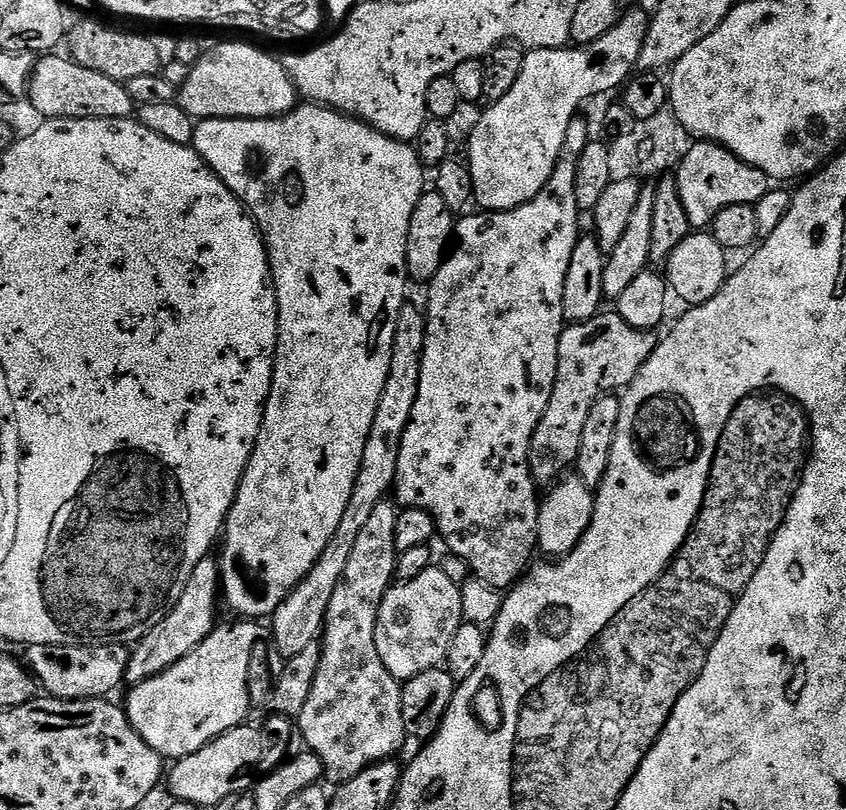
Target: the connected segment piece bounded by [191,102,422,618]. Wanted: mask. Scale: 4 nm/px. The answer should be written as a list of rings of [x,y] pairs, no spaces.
[[[311,102],[301,103],[285,116],[273,116],[270,120],[227,120],[226,118],[201,120],[196,124],[196,129],[192,135],[191,147],[195,148],[197,154],[207,162],[208,169],[240,199],[241,204],[248,209],[249,216],[255,220],[256,227],[260,230],[260,235],[264,237],[264,246],[268,250],[268,261],[272,267],[272,285],[276,288],[276,301],[278,302],[278,310],[280,311],[280,333],[278,334],[278,342],[276,343],[276,359],[272,365],[272,385],[268,391],[268,400],[264,403],[262,430],[258,434],[256,445],[250,454],[250,462],[246,466],[246,474],[242,474],[242,482],[236,491],[236,498],[232,502],[232,509],[228,511],[228,518],[224,521],[224,531],[222,533],[222,545],[224,544],[224,549],[218,552],[220,586],[222,589],[222,600],[226,608],[228,604],[229,610],[237,612],[235,615],[240,618],[268,618],[271,617],[273,612],[278,610],[278,606],[282,606],[282,602],[296,589],[298,582],[302,582],[302,578],[306,578],[306,574],[310,574],[310,570],[314,570],[314,562],[318,562],[318,558],[322,558],[322,550],[326,550],[326,542],[330,542],[330,538],[334,538],[334,530],[338,530],[338,522],[342,522],[342,513],[346,511],[346,506],[350,502],[350,490],[354,490],[354,482],[356,481],[356,475],[362,462],[362,450],[366,450],[366,438],[370,438],[370,426],[374,426],[374,414],[378,414],[378,402],[382,402],[382,390],[386,390],[386,378],[390,374],[390,358],[394,350],[394,326],[398,326],[398,310],[402,310],[402,306],[406,303],[407,296],[404,295],[408,292],[408,284],[410,285],[406,254],[408,253],[410,218],[414,218],[413,205],[420,201],[422,195],[422,187],[420,188],[420,171],[422,171],[422,165],[420,162],[420,153],[411,143],[395,140],[379,132],[376,128],[372,128],[369,124],[364,123],[363,120],[356,119],[354,116],[346,116],[343,112],[337,112],[334,108],[329,108],[323,104],[313,104]]]

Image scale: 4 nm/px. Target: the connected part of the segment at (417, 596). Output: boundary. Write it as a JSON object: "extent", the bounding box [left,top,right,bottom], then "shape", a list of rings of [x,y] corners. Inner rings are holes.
{"extent":[374,566,465,682],"shape":[[[431,566],[422,570],[416,578],[393,583],[388,593],[382,598],[382,606],[378,610],[378,622],[374,630],[374,646],[378,646],[378,655],[382,663],[394,678],[401,682],[414,678],[431,668],[441,667],[447,661],[450,650],[450,638],[458,631],[458,626],[465,623],[462,612],[461,585],[450,582],[439,566]]]}

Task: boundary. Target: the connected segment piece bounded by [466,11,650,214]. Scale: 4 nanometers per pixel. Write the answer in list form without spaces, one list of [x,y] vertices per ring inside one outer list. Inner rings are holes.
[[[625,11],[617,24],[598,42],[563,48],[533,48],[522,62],[522,74],[518,82],[510,89],[510,94],[497,104],[485,107],[480,121],[472,128],[472,137],[468,140],[466,163],[472,175],[472,191],[475,203],[489,208],[489,213],[505,212],[511,208],[530,202],[550,182],[558,154],[562,154],[562,142],[570,122],[577,119],[580,103],[591,96],[600,96],[603,92],[612,92],[621,87],[637,71],[642,46],[646,43],[646,32],[650,21],[649,13]]]

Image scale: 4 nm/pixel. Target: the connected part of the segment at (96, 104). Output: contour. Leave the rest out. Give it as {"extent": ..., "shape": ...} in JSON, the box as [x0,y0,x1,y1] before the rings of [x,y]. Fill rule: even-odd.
{"extent":[27,54,134,120],"shape":[[[44,54],[36,61],[36,69],[28,79],[27,103],[32,103],[36,112],[41,112],[44,118],[52,120],[127,120],[133,115],[134,105],[127,87],[114,78],[106,78],[106,74],[98,74],[98,70],[90,70],[77,64],[67,55]]]}

